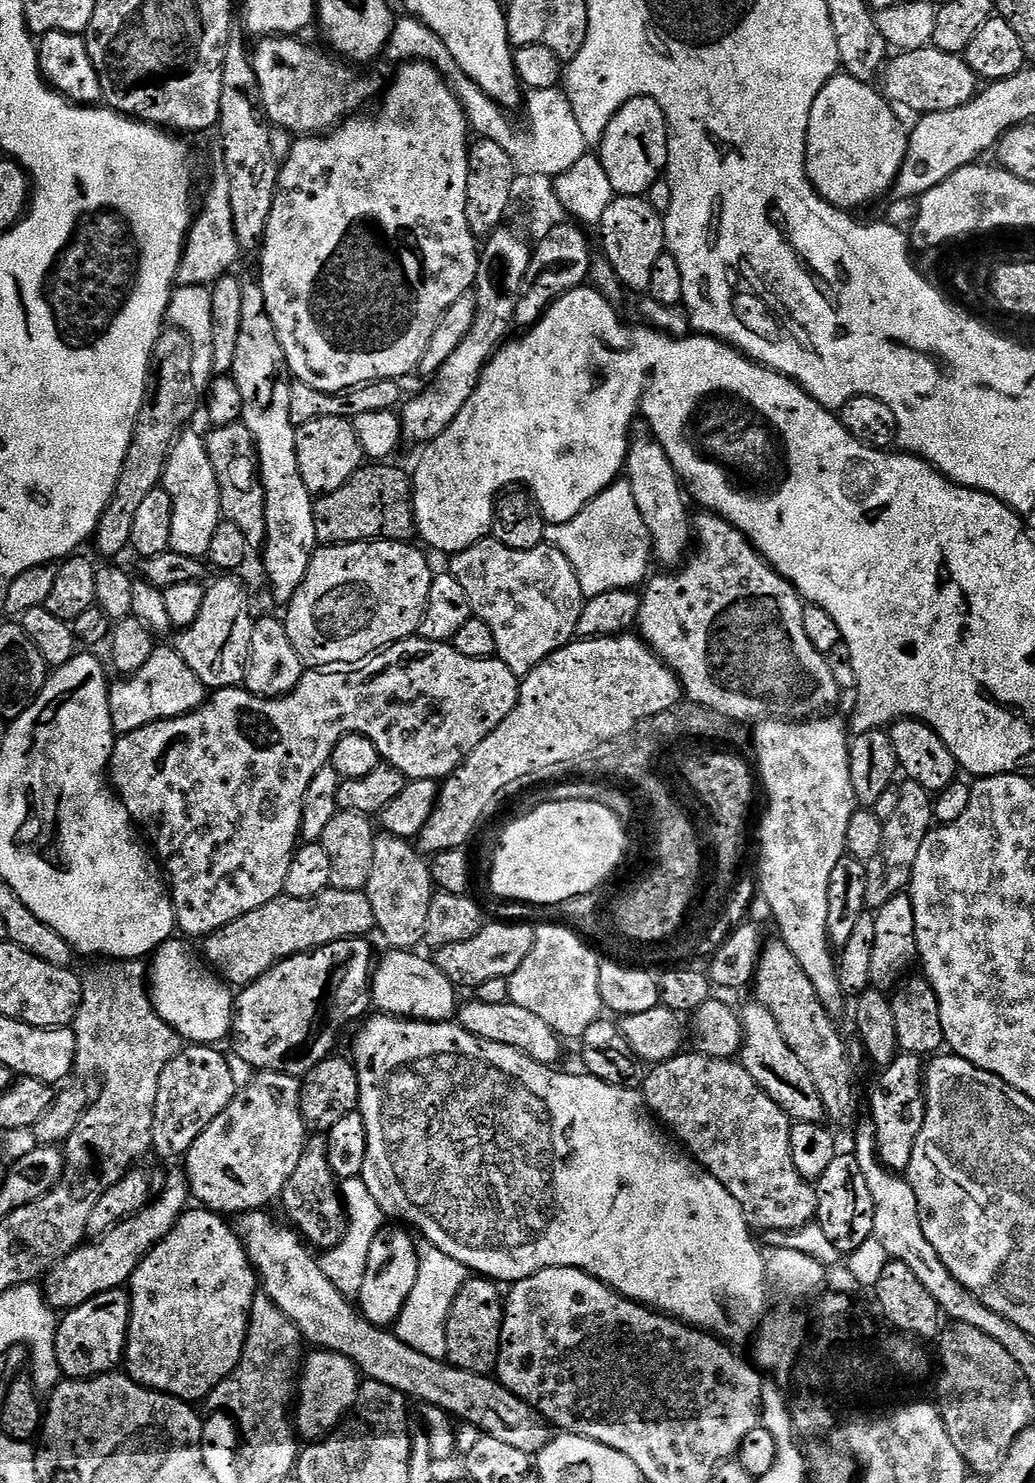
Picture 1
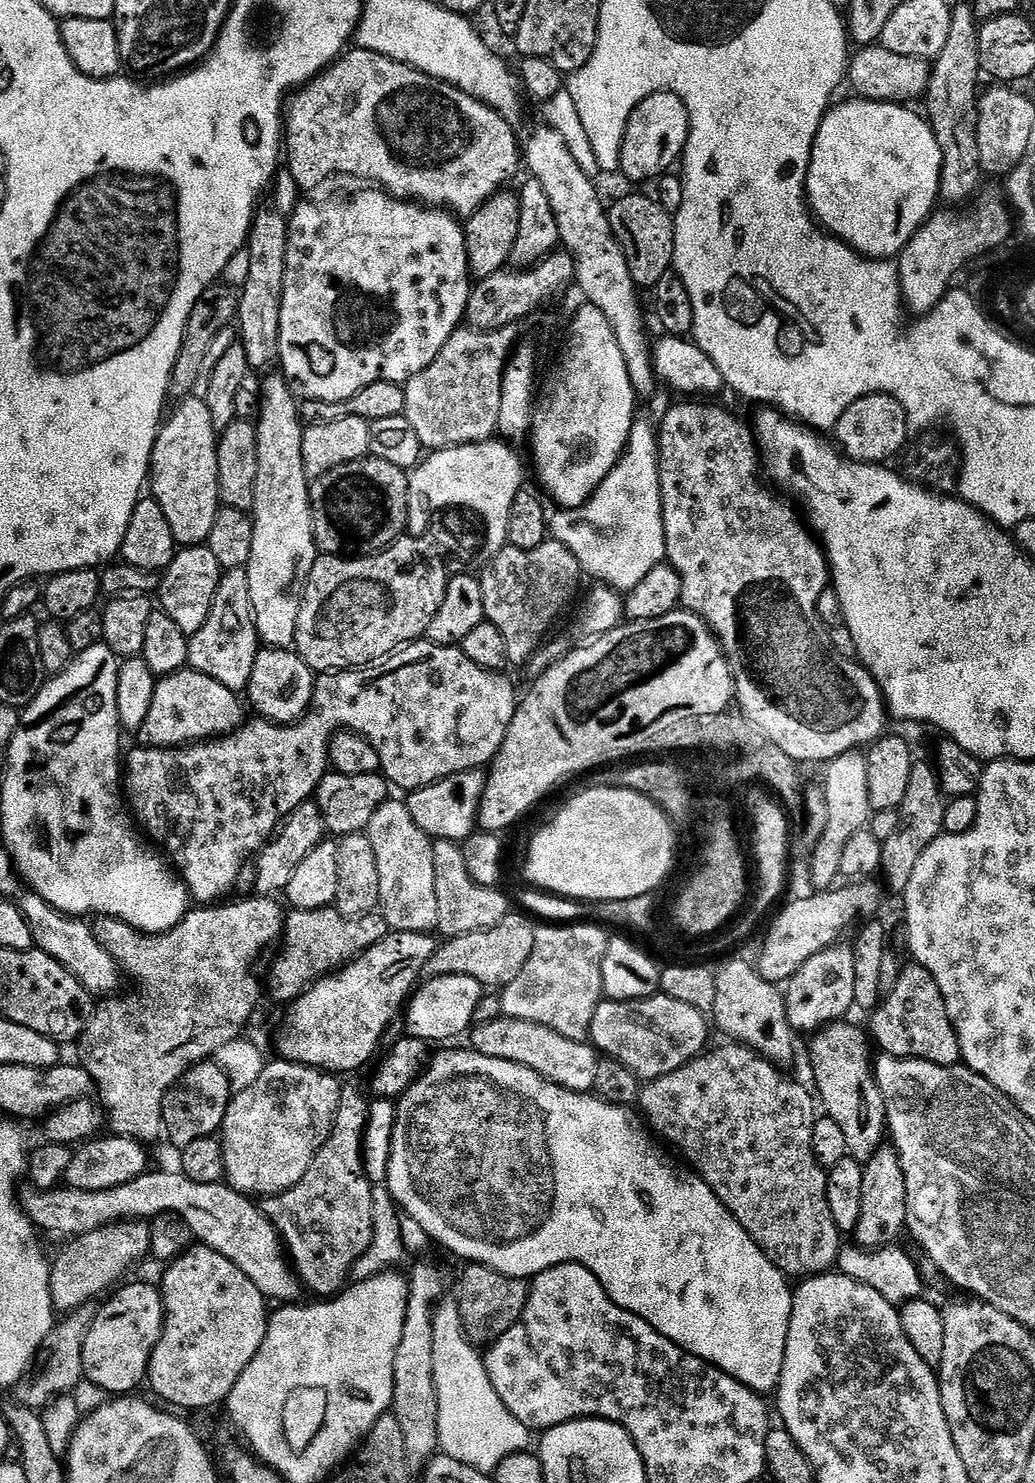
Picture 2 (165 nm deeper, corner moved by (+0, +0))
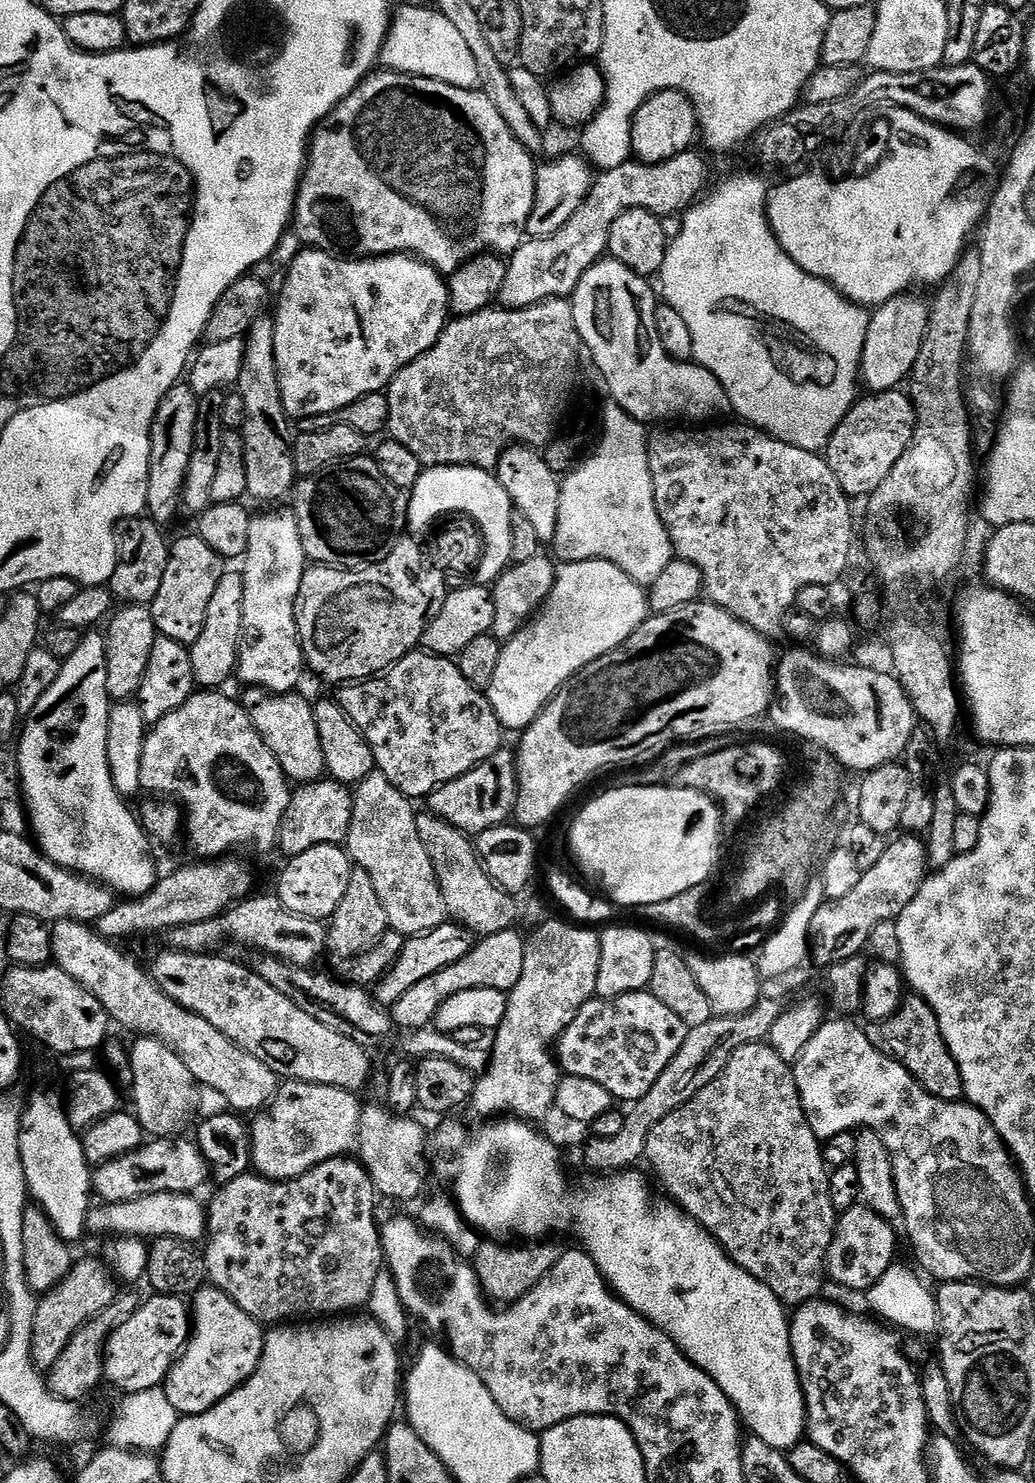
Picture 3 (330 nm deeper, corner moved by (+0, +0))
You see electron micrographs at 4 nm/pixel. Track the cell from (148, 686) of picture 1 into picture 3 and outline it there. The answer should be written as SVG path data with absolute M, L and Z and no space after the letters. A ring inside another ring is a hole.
M197 690L174 712L151 725L142 750L141 789L179 802L186 809L186 840L200 858L224 858L235 848L268 852L277 847L282 818L292 802L293 785L278 758L266 746L262 734L250 722L239 699L231 700L220 690Z

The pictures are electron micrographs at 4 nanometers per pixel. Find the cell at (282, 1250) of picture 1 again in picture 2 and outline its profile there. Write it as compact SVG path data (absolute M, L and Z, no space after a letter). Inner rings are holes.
M149 1170L110 1190L91 1192L67 1186L57 1186L51 1190L27 1187L19 1189L20 1206L29 1222L41 1233L53 1232L63 1238L75 1238L102 1230L104 1226L118 1224L122 1220L151 1221L156 1215L173 1212L189 1224L193 1237L203 1247L213 1248L224 1258L230 1258L230 1262L234 1262L234 1266L238 1266L238 1270L242 1270L242 1274L246 1274L246 1278L250 1278L269 1301L296 1302L301 1299L300 1277L296 1275L281 1238L263 1207L228 1187L227 1183L194 1182L180 1170Z

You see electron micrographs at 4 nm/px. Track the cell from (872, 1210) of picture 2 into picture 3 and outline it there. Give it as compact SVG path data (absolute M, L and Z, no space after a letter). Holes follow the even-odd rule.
M858 1203L850 1210L839 1213L836 1221L836 1233L832 1239L832 1245L828 1251L828 1271L827 1275L836 1284L841 1284L844 1288L853 1288L860 1294L867 1293L870 1286L874 1286L874 1282L878 1282L878 1278L882 1278L882 1274L886 1274L886 1270L897 1259L896 1256L896 1232L893 1221L882 1218L882 1214L878 1214L874 1210L867 1208L865 1204Z

